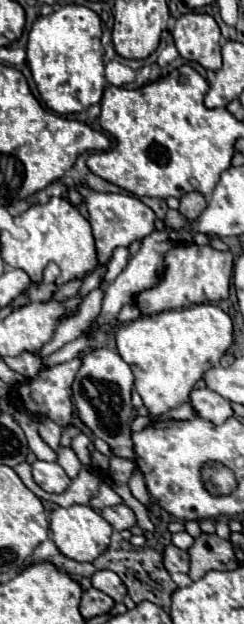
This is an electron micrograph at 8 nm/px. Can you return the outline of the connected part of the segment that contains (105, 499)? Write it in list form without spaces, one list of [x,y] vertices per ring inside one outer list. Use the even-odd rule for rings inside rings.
[[[102,481],[100,489],[98,489],[98,495],[96,495],[94,499],[90,499],[90,505],[92,505],[96,511],[100,511],[102,507],[112,507],[112,505],[120,505],[120,503],[124,503],[122,497],[120,497],[116,491],[112,491],[106,481]]]

